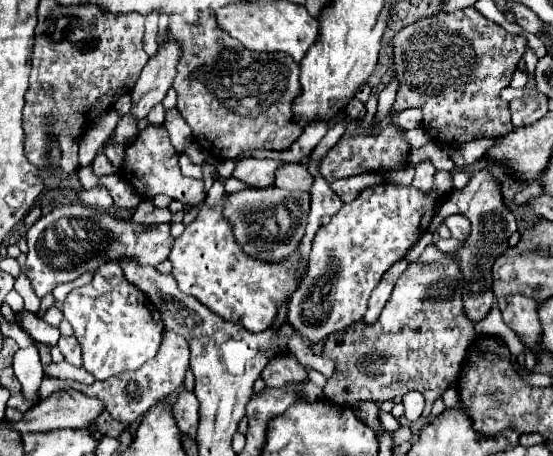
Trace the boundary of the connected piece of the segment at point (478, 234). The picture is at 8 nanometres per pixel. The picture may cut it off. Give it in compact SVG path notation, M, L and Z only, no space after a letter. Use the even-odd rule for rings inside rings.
M482 169L476 175L472 175L468 185L462 191L448 193L440 207L442 207L442 211L466 215L470 219L470 223L472 223L472 233L470 233L470 237L466 239L464 247L458 253L444 255L434 245L428 245L424 249L424 253L418 257L418 261L420 263L432 263L438 257L458 257L458 259L462 259L462 275L466 279L464 281L464 291L462 291L462 305L464 305L466 317L472 323L478 323L490 313L490 309L494 305L490 263L494 263L494 259L508 249L508 239L510 239L512 233L516 233L516 219L506 209L506 205L502 201L502 193L500 193L500 183L492 179L488 169Z

